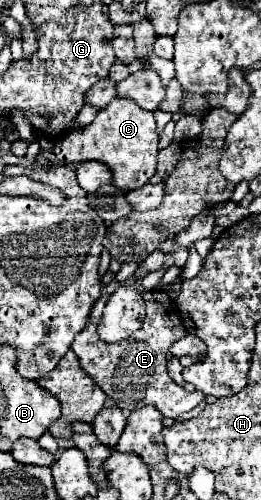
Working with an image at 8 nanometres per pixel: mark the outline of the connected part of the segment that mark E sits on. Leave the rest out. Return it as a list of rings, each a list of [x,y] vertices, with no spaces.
[[[145,291],[143,297],[148,305],[148,317],[144,325],[138,329],[138,333],[118,343],[104,343],[96,333],[102,307],[105,307],[104,299],[100,297],[92,307],[90,323],[82,329],[82,333],[74,337],[72,351],[76,353],[80,367],[86,371],[86,375],[92,377],[92,381],[114,401],[130,405],[134,403],[132,407],[154,405],[162,415],[176,417],[180,413],[192,411],[204,399],[202,393],[188,393],[166,375],[166,353],[174,341],[186,335],[186,327],[178,315],[178,307],[164,291]]]

